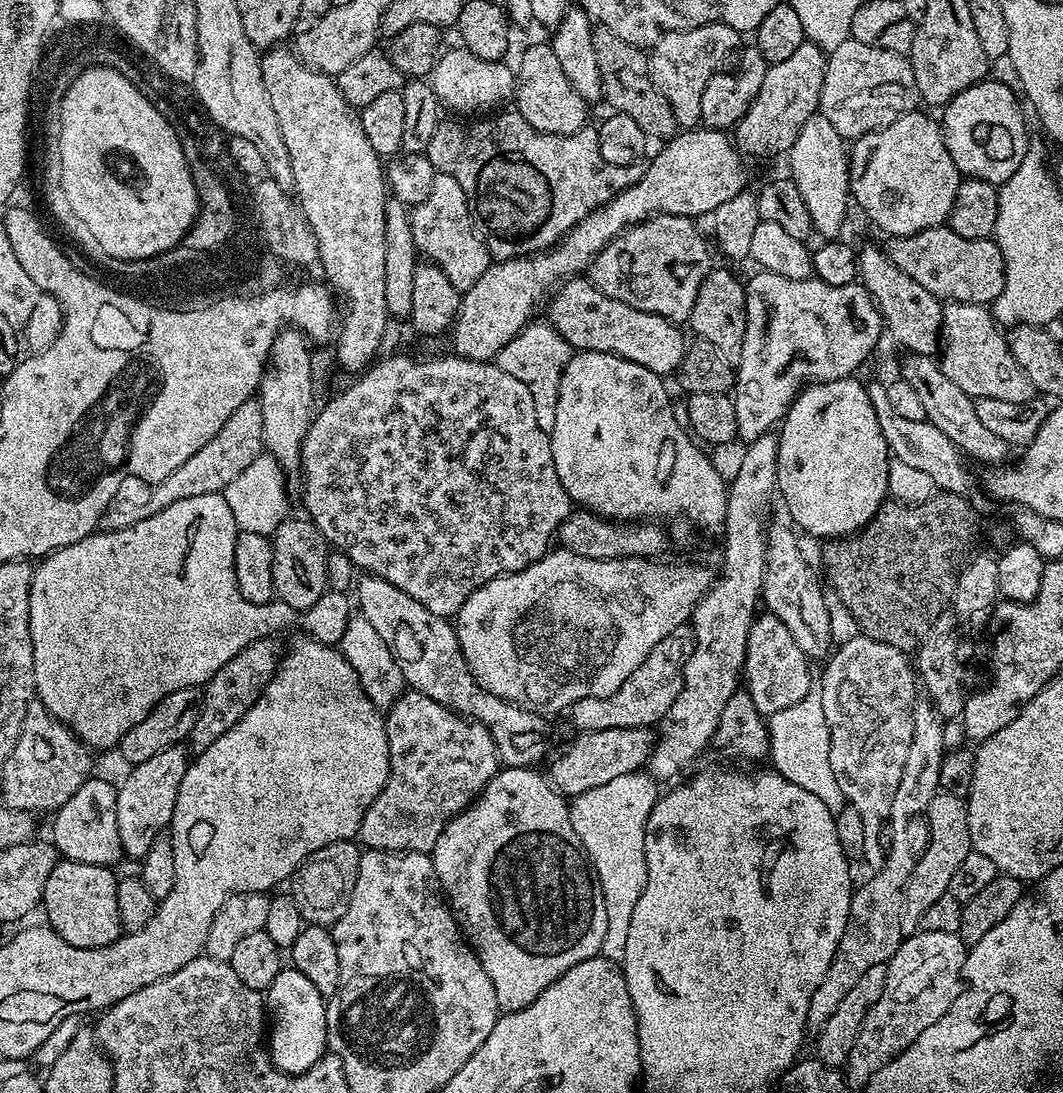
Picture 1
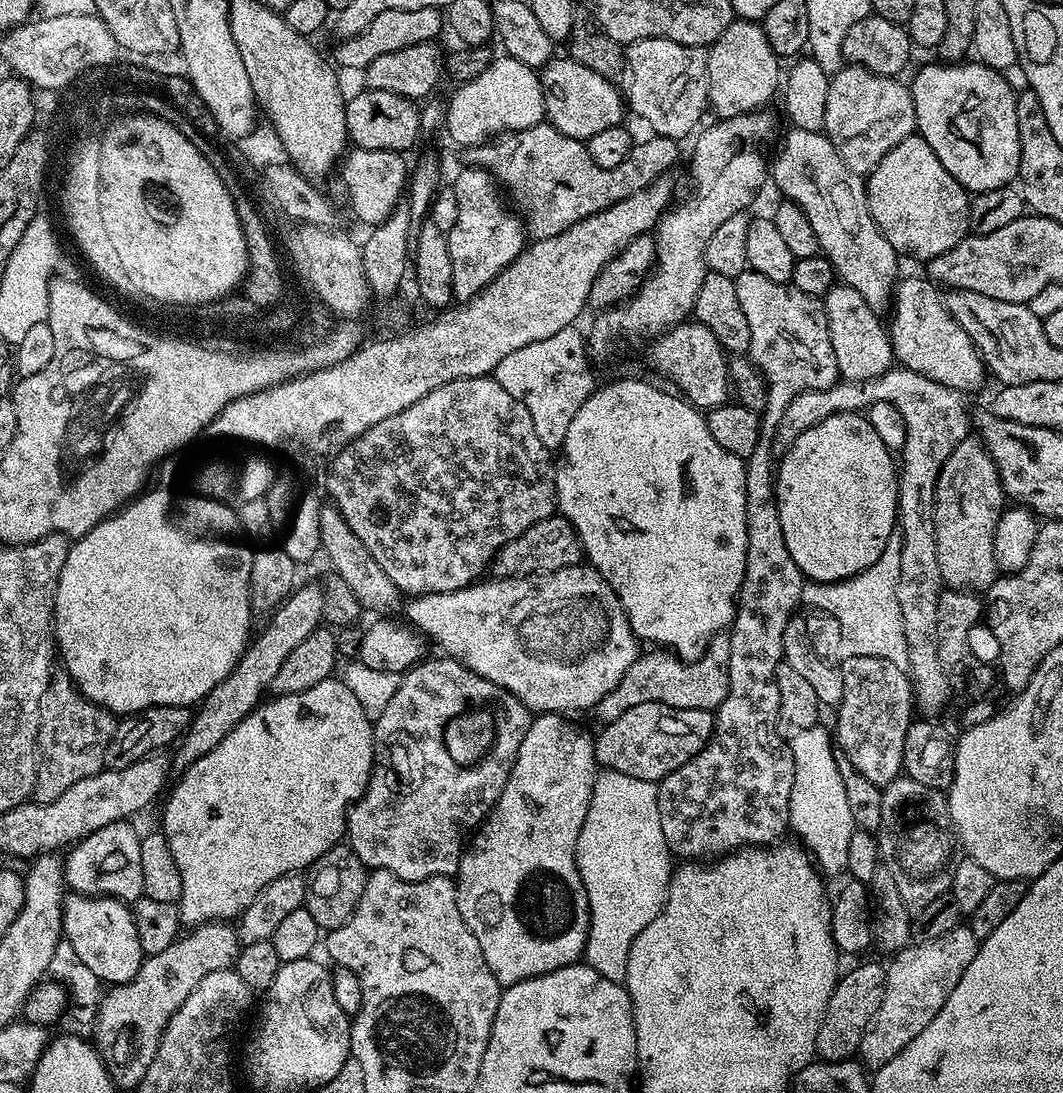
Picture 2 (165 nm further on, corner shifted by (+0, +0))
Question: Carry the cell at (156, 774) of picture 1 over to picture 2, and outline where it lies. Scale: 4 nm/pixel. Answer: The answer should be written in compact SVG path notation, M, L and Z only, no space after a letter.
M301 583L292 595L271 613L267 619L268 626L260 633L255 633L254 639L245 648L234 670L230 670L230 674L222 678L222 682L218 682L218 686L214 686L214 690L210 690L210 694L200 701L187 732L175 745L174 764L176 768L178 766L177 769L189 768L195 760L210 754L210 750L214 750L214 746L218 746L218 742L222 742L222 738L226 738L226 734L230 734L230 730L238 726L238 722L242 722L250 713L256 711L262 700L260 695L271 689L278 670L282 670L282 662L286 662L286 658L294 654L294 649L301 642L306 642L306 638L310 638L310 634L314 634L316 628L321 627L324 620L325 589L316 584L303 584Z

